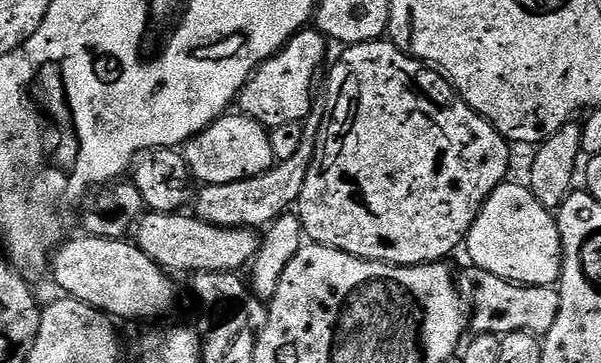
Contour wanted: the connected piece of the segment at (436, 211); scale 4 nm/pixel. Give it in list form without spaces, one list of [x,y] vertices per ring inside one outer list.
[[[378,41],[376,43],[354,43],[346,46],[345,51],[337,59],[337,64],[333,68],[330,66],[329,71],[329,96],[325,99],[323,110],[325,116],[323,117],[323,125],[321,132],[317,138],[317,148],[315,149],[315,157],[311,161],[311,169],[307,169],[307,181],[303,181],[303,193],[299,193],[295,204],[295,214],[301,220],[301,227],[304,234],[318,247],[330,247],[331,249],[339,249],[348,255],[354,255],[360,259],[369,259],[373,263],[390,263],[396,267],[414,267],[415,265],[423,265],[424,263],[439,263],[448,260],[449,254],[456,249],[457,246],[464,244],[469,237],[469,230],[471,225],[477,219],[477,214],[480,213],[481,207],[487,201],[487,197],[491,197],[491,193],[501,183],[506,182],[510,178],[509,175],[509,150],[511,144],[509,140],[504,139],[501,134],[493,126],[489,124],[486,119],[479,113],[475,113],[475,109],[471,109],[463,102],[461,96],[457,94],[449,85],[448,79],[442,77],[440,74],[434,73],[432,70],[426,69],[418,60],[404,54],[391,41]]]

